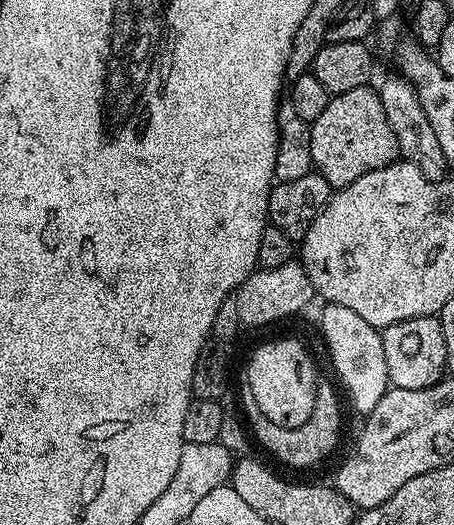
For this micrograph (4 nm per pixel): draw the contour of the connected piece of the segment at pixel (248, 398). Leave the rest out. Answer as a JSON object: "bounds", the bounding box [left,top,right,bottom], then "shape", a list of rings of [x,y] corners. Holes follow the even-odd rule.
{"bounds":[243,381,343,470],"shape":[[[320,381],[315,387],[315,403],[313,412],[305,424],[297,428],[285,428],[273,424],[261,408],[257,408],[257,400],[253,396],[244,393],[243,410],[247,413],[247,422],[251,425],[251,430],[255,433],[255,438],[276,458],[279,462],[284,462],[287,466],[296,466],[297,469],[303,470],[306,466],[315,466],[318,462],[323,462],[339,446],[339,433],[343,430],[343,406],[339,403],[340,391],[337,389],[334,381]],[[335,386],[336,390],[335,391]],[[339,393],[339,394],[338,394]]]}

